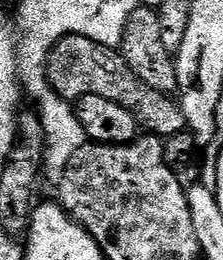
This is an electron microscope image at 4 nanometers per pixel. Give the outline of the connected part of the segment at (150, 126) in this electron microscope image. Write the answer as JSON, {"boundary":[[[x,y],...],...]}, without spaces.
{"boundary":[[[69,34],[57,42],[46,61],[46,79],[54,91],[71,104],[84,96],[100,96],[112,100],[112,104],[120,104],[120,108],[132,112],[147,135],[165,140],[186,130],[186,111],[173,102],[173,97],[148,88],[148,84],[141,82],[132,68],[128,68],[117,49],[100,46],[84,36]]]}

